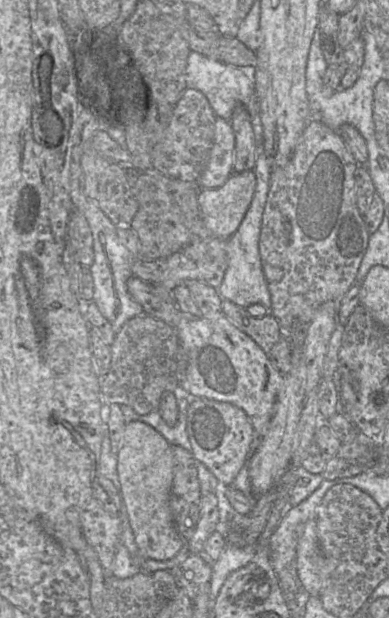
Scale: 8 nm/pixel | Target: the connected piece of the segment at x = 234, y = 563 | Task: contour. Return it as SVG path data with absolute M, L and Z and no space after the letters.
M226 544L219 558L211 562L210 599L215 601L226 578L234 571L246 566L256 554L256 544L238 548Z

